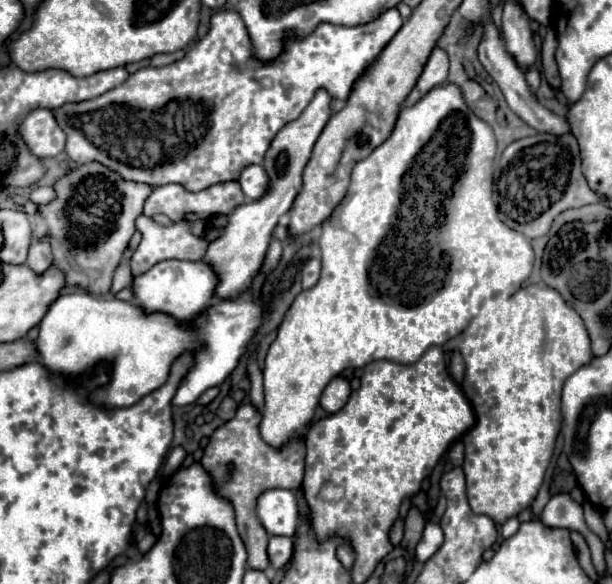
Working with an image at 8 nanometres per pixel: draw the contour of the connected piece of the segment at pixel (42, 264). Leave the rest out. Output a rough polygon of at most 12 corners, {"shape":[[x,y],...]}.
{"shape":[[33,241],[27,265],[35,273],[51,267],[47,241]]}

